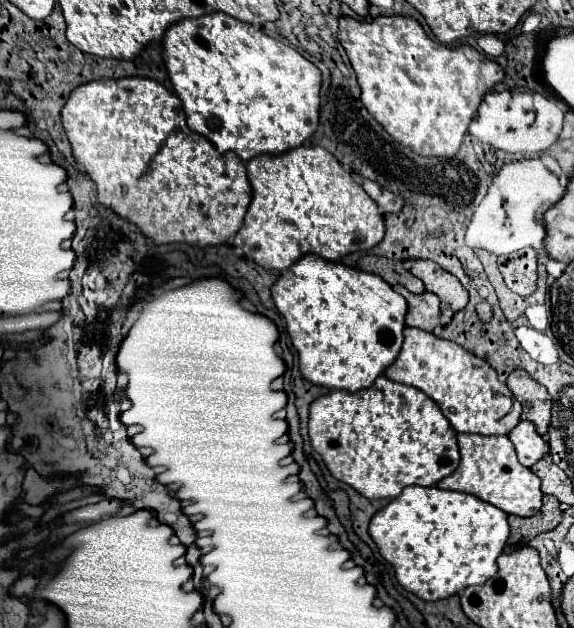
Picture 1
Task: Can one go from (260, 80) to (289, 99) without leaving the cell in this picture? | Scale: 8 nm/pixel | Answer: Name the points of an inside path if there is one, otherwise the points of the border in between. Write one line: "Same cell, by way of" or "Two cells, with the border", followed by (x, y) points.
Same cell, by way of (273, 97)

